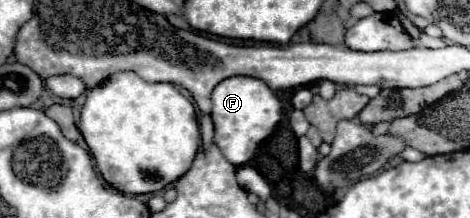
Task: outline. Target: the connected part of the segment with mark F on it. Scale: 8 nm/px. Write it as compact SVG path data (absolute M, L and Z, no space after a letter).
M228 77L212 91L212 121L214 143L222 149L226 159L236 167L248 163L256 147L266 141L282 119L282 105L274 91L254 77Z

